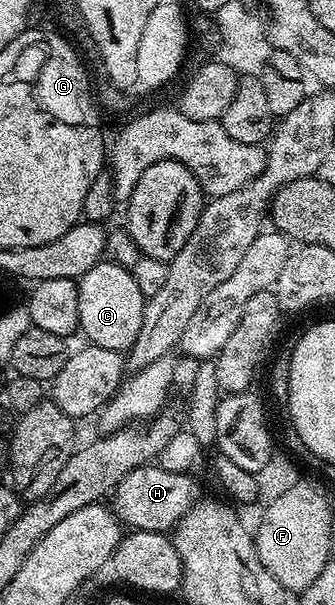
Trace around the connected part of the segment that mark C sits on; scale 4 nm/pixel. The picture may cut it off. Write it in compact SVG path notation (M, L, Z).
M103 259L98 262L96 267L92 267L92 271L88 271L83 277L78 278L78 298L80 299L80 319L78 320L78 327L81 336L86 336L85 340L91 345L99 345L100 347L108 347L108 351L116 351L117 353L125 354L132 347L132 343L136 343L136 335L140 332L140 323L144 323L144 307L148 298L142 294L140 287L136 287L136 279L133 272L124 266L118 266L116 262Z

